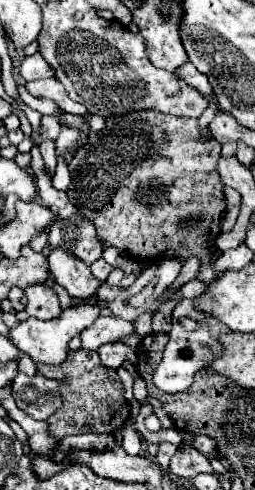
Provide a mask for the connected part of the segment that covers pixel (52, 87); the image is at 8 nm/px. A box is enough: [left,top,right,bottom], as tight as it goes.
[26,77,88,115]

